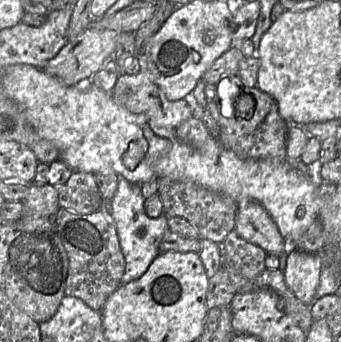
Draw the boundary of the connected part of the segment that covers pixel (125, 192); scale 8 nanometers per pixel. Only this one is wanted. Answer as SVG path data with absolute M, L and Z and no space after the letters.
M118 176L117 190L109 202L108 210L114 220L119 245L125 259L125 272L121 285L139 279L147 271L152 261L160 254L159 244L168 229L168 217L165 214L157 218L148 217L144 210L144 201L140 184L131 183Z

